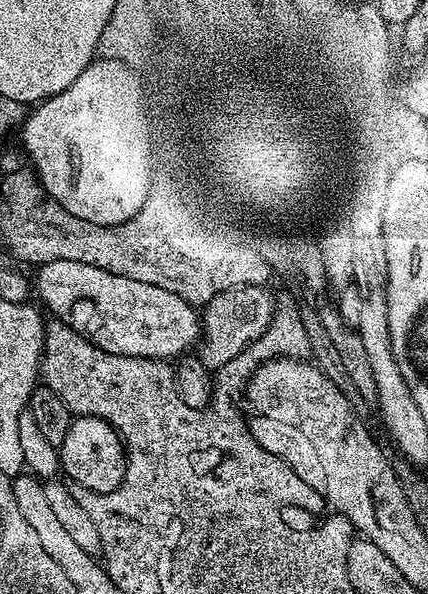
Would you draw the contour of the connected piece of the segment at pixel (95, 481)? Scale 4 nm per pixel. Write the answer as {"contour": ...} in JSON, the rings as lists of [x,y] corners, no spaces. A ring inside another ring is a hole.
{"contour":[[[79,416],[69,421],[67,438],[59,445],[61,472],[74,480],[74,485],[92,492],[110,492],[125,477],[125,441],[110,424],[98,416]]]}

